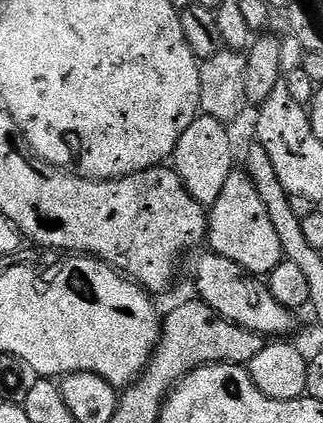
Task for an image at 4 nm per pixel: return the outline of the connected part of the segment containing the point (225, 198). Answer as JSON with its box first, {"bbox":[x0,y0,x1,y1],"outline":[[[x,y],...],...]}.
{"bbox":[206,170,284,278],"outline":[[[233,170],[230,178],[226,178],[222,194],[218,194],[218,202],[210,205],[206,244],[211,251],[222,258],[230,258],[230,262],[238,262],[238,266],[257,278],[267,277],[284,260],[282,242],[278,242],[266,202],[262,202],[247,171]]]}

